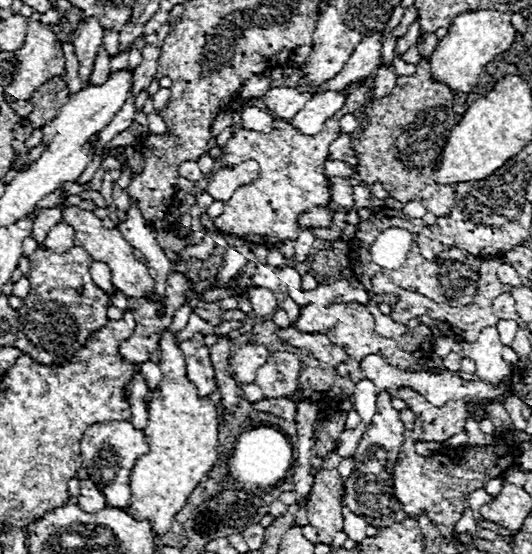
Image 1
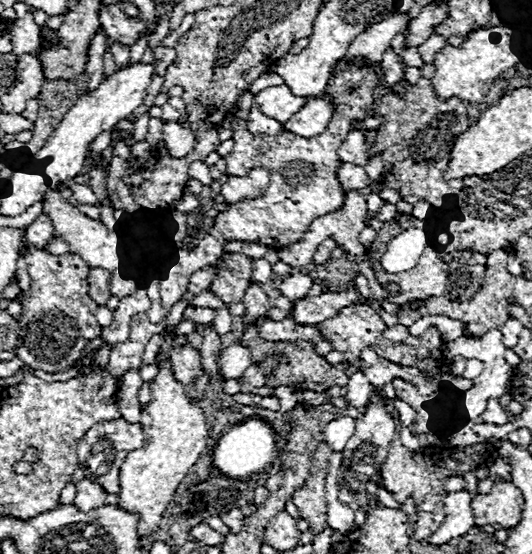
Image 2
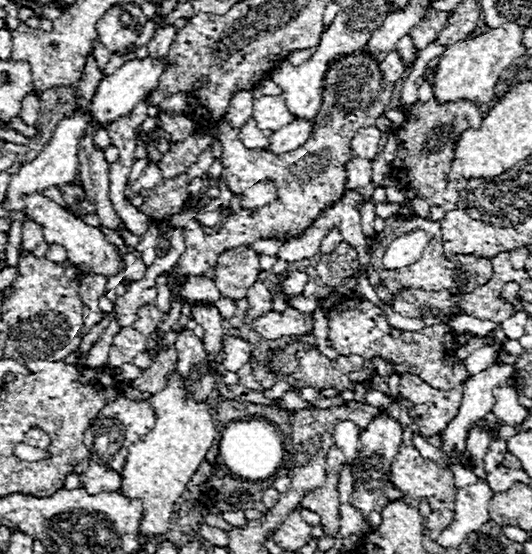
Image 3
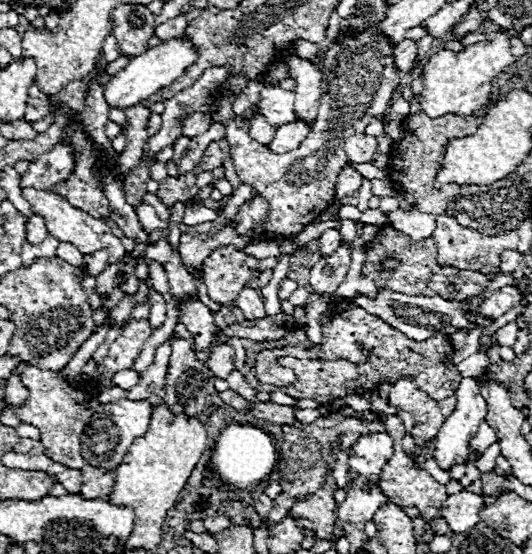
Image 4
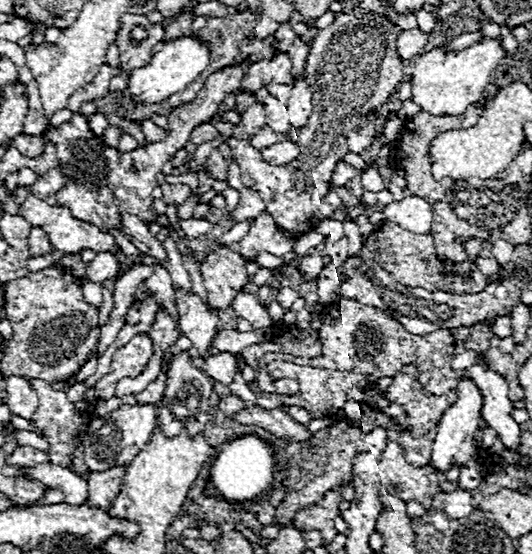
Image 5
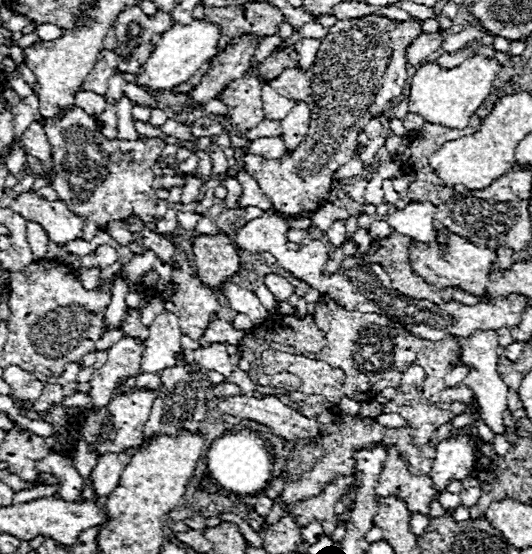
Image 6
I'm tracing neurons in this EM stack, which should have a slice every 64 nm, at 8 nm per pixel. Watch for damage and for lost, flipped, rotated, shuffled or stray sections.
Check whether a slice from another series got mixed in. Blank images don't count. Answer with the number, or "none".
none

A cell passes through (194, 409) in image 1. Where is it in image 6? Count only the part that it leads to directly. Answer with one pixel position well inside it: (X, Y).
(155, 483)

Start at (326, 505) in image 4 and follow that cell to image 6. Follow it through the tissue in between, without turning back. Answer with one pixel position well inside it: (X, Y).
(322, 508)

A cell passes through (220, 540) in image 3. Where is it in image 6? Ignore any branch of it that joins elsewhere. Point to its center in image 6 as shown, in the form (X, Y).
(195, 539)

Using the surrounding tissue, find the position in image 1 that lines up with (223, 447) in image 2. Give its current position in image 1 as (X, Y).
(236, 459)

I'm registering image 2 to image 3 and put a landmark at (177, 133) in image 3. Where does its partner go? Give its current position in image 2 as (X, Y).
(183, 123)

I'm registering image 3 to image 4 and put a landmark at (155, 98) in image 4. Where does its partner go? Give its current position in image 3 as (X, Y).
(147, 104)

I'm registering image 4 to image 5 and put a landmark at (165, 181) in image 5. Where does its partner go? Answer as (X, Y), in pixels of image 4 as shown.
(163, 173)

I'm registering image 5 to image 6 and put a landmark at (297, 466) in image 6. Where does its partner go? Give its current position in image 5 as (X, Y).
(299, 474)

